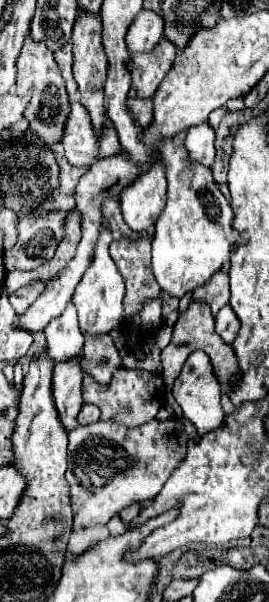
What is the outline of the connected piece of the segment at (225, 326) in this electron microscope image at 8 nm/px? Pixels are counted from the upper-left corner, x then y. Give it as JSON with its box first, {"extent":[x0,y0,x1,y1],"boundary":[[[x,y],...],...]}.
{"extent":[215,304,241,344],"boundary":[[[229,304],[225,308],[221,308],[221,312],[215,316],[215,324],[217,324],[217,334],[223,338],[223,342],[231,344],[237,338],[237,332],[239,332],[241,324],[239,324],[239,318],[231,310]]]}

